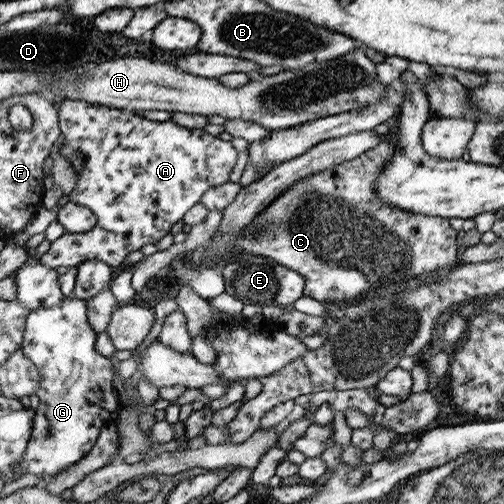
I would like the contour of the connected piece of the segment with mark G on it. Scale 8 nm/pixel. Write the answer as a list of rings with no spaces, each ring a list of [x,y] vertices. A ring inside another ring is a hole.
[[[72,295],[63,297],[57,306],[39,307],[26,316],[20,349],[39,371],[40,381],[34,392],[39,401],[31,419],[30,437],[21,463],[17,465],[21,477],[24,474],[41,476],[45,478],[44,484],[49,484],[59,472],[88,453],[102,426],[115,425],[121,416],[118,395],[112,387],[113,363],[95,351],[96,334],[87,322],[84,301]]]

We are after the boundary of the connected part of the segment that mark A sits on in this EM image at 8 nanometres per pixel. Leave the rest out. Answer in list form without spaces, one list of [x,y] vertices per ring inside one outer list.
[[[62,100],[56,109],[57,128],[63,135],[61,156],[77,174],[68,200],[88,208],[95,215],[96,223],[87,232],[68,233],[52,240],[49,249],[38,256],[41,265],[49,269],[76,267],[90,258],[102,260],[111,267],[119,266],[126,254],[139,250],[143,244],[155,244],[169,232],[191,206],[200,202],[208,188],[227,182],[235,166],[236,152],[231,143],[210,136],[203,129],[183,129],[171,121],[152,122],[133,111],[80,100]]]

